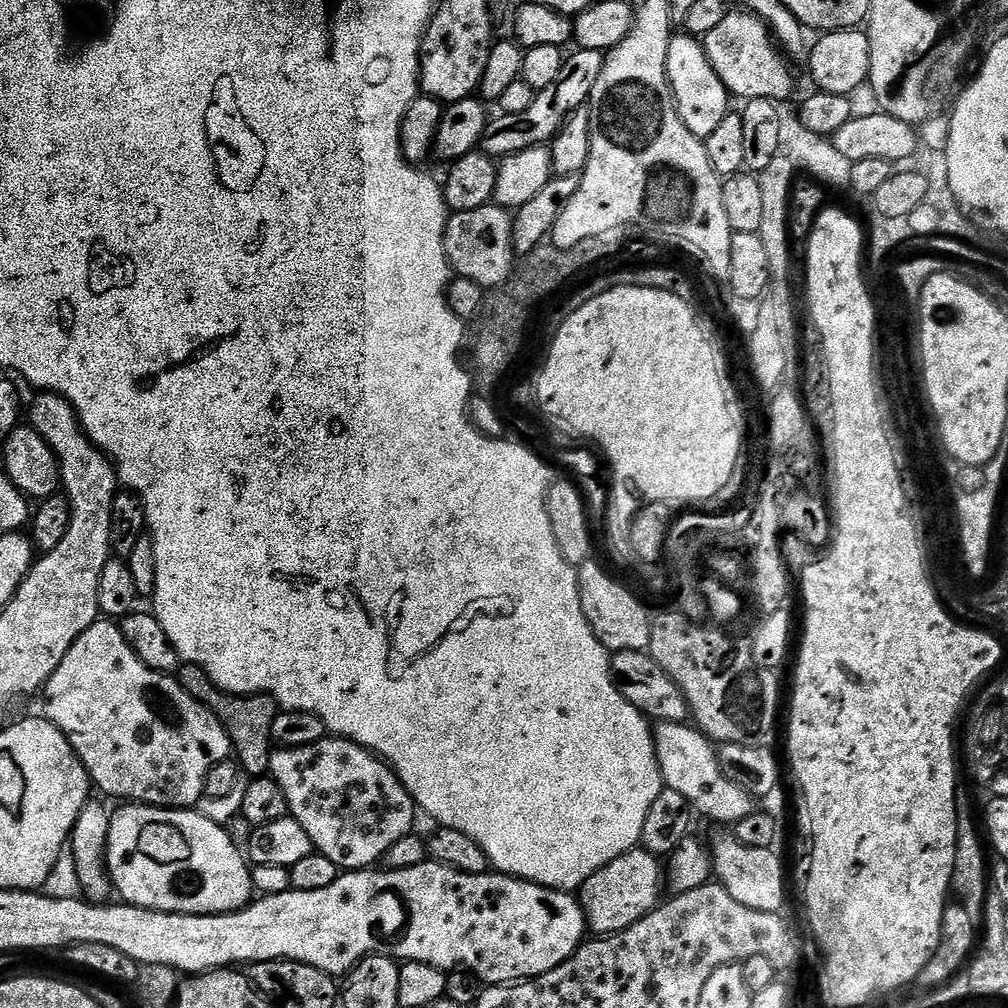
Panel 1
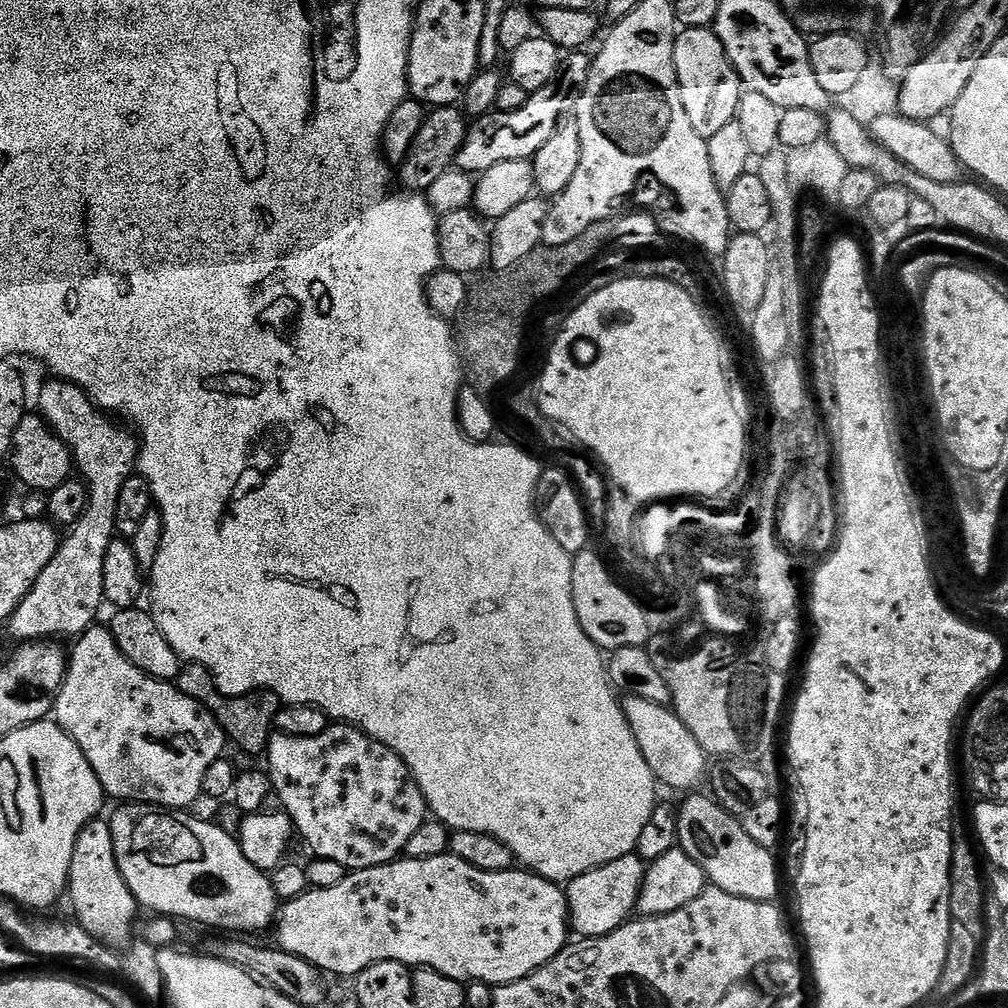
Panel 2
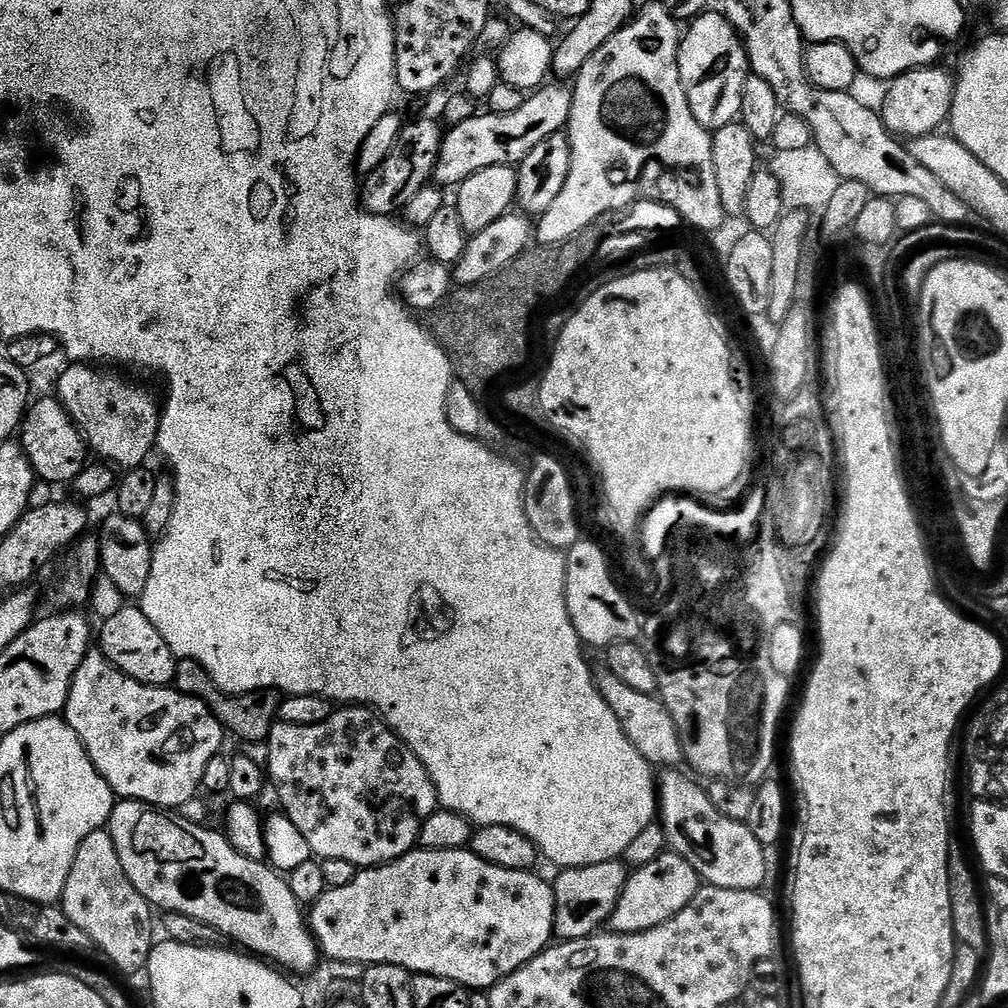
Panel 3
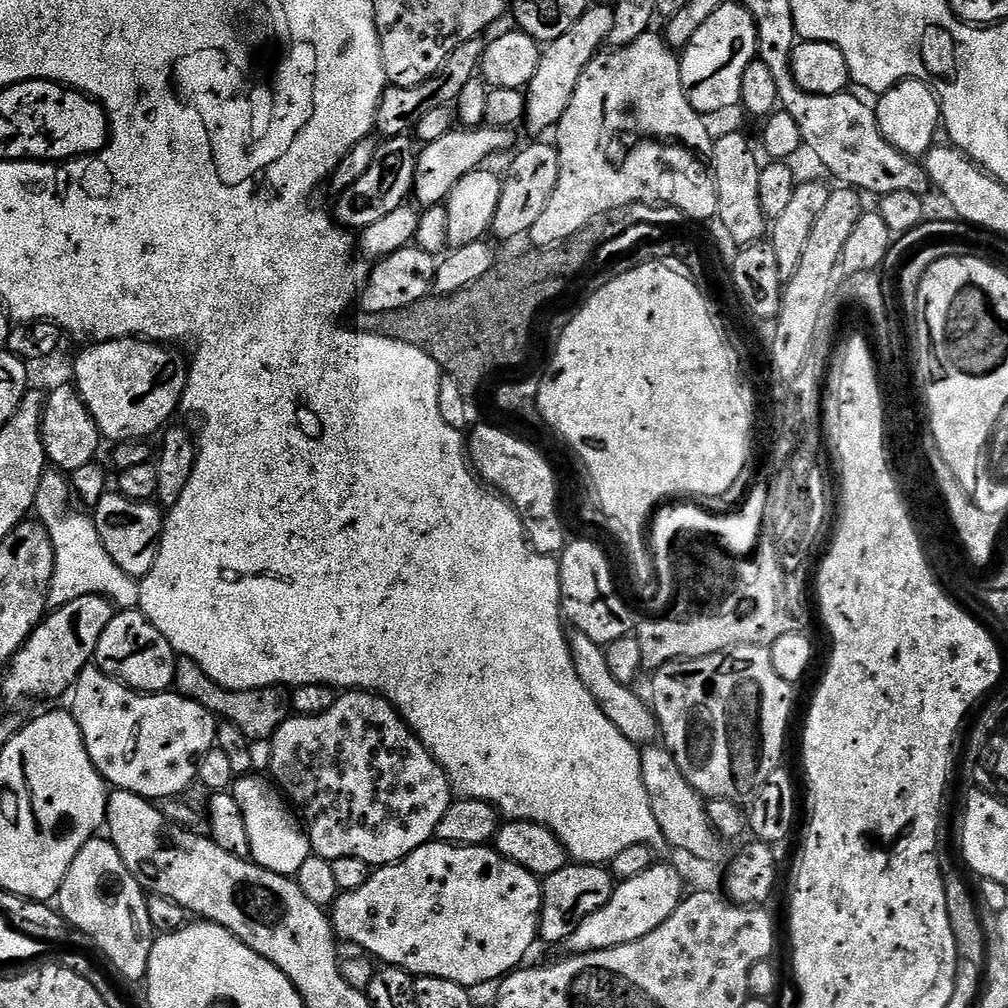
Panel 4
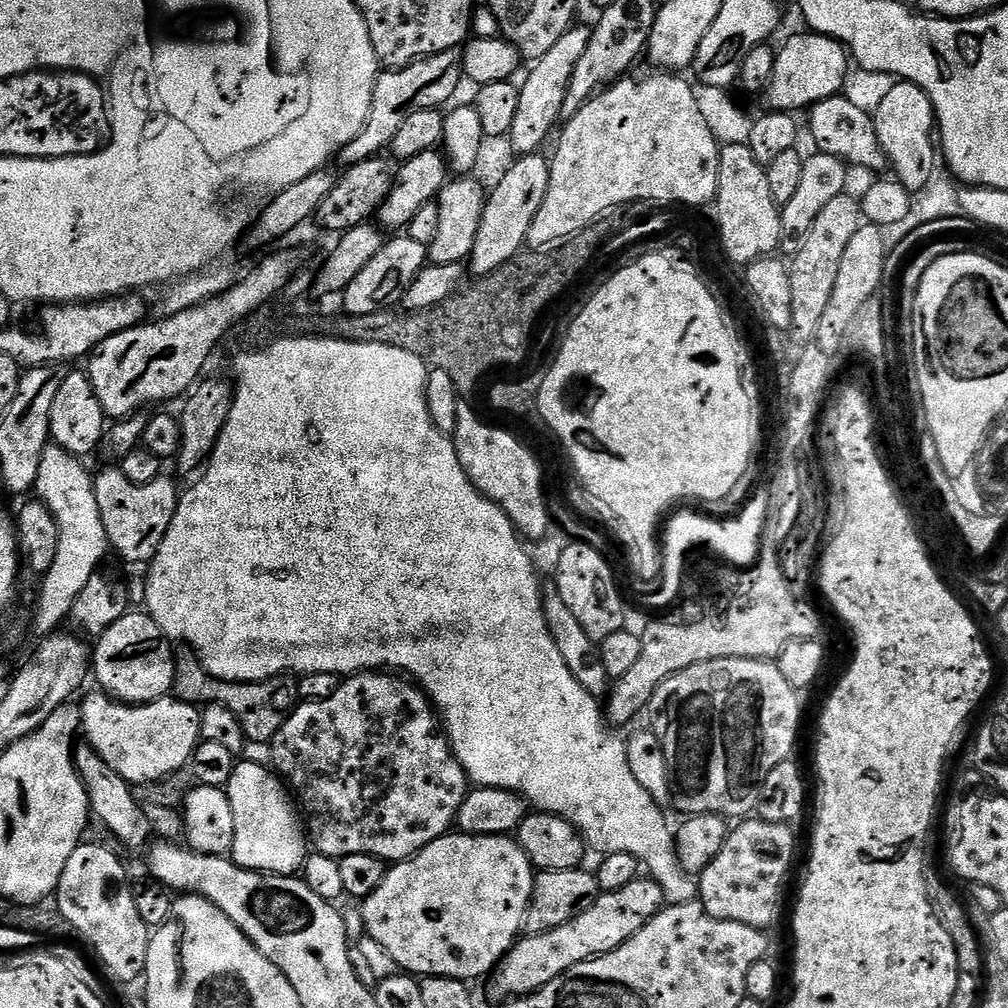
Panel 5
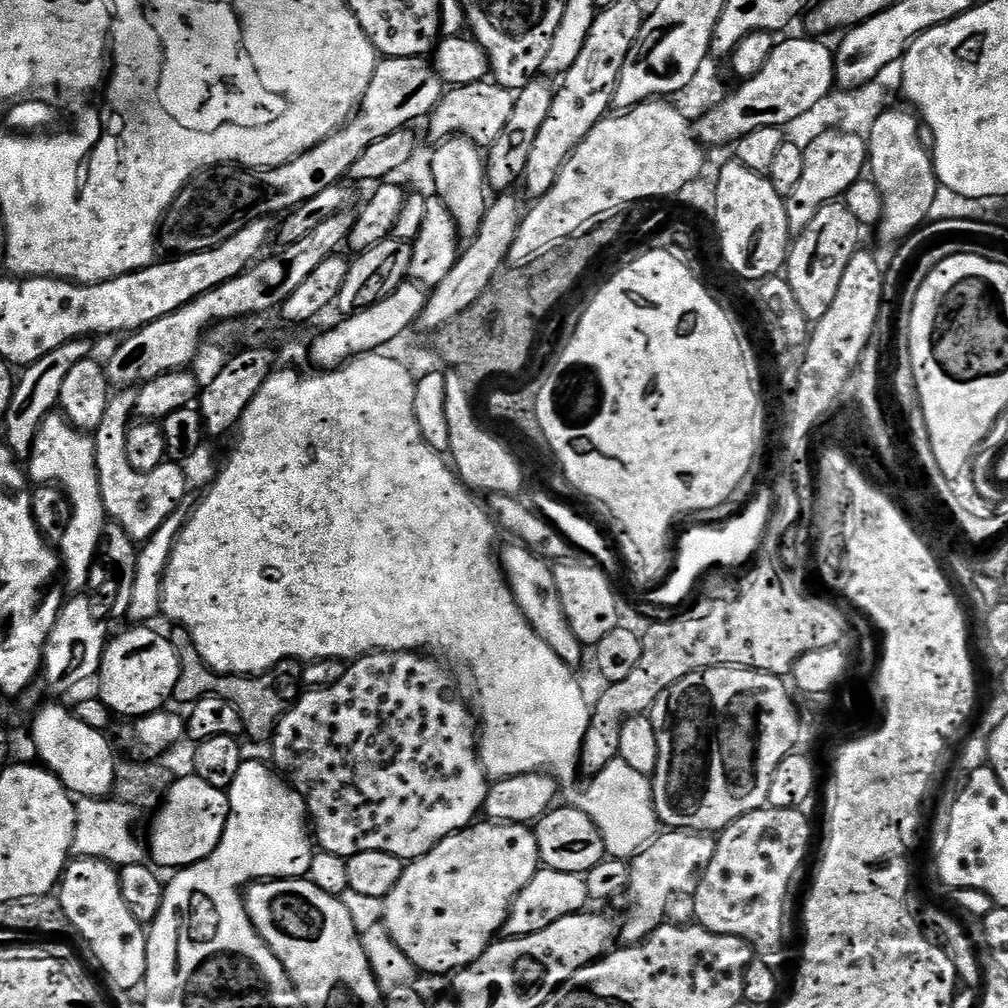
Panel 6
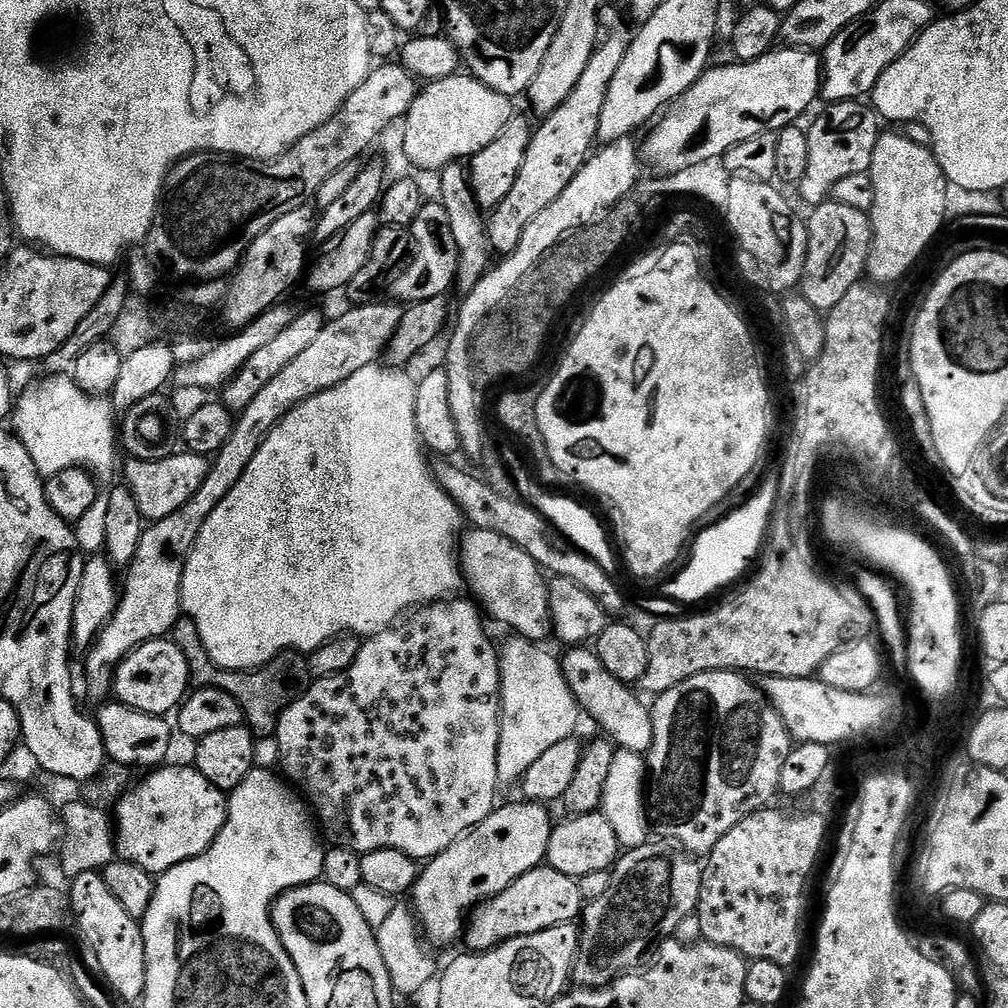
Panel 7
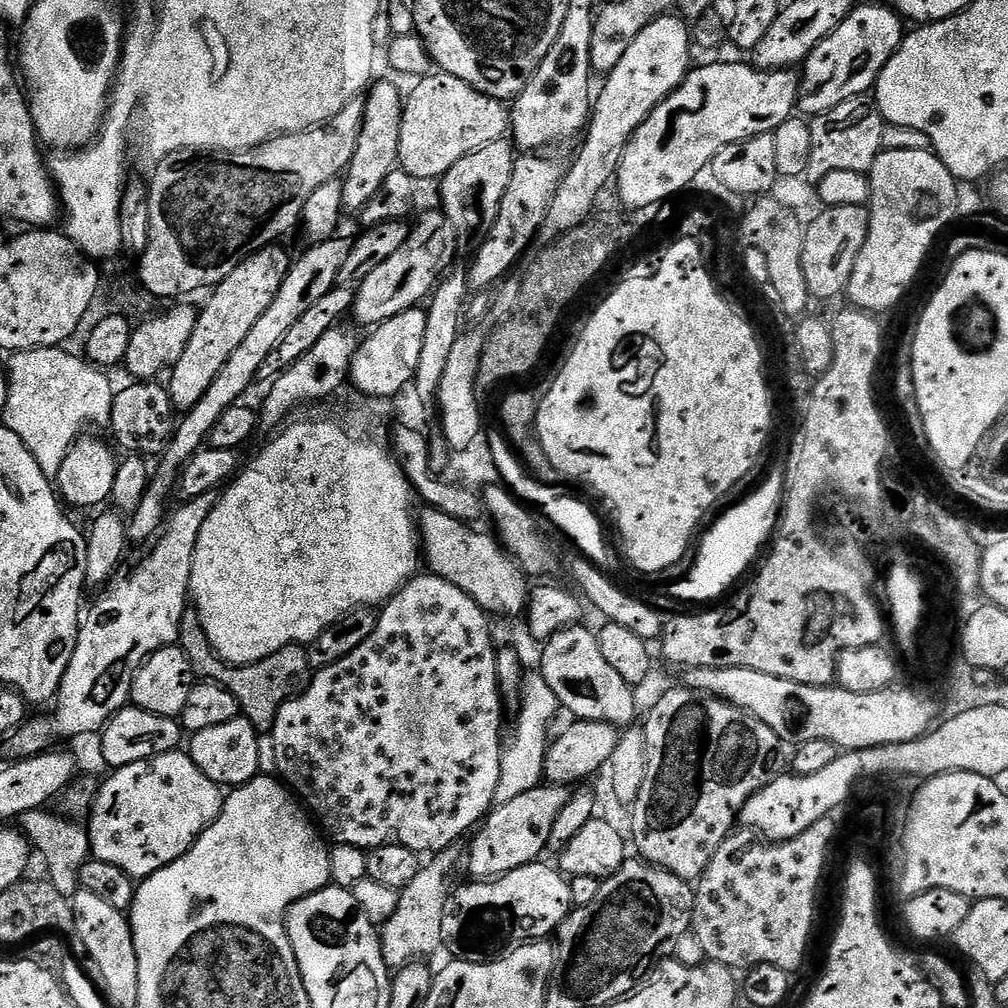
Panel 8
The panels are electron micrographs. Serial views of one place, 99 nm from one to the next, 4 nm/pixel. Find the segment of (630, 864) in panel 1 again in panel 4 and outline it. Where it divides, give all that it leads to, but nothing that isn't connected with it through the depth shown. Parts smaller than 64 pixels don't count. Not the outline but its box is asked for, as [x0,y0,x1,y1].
[539,862,613,945]

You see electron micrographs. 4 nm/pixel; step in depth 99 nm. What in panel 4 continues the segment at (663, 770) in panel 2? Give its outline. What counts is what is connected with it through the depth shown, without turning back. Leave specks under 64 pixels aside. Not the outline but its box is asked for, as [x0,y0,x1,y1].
[570,631,658,746]

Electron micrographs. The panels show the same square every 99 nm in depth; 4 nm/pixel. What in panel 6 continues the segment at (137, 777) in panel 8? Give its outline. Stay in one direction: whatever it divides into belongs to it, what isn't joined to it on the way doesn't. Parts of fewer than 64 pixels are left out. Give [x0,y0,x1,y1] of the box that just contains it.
[146,775,228,870]

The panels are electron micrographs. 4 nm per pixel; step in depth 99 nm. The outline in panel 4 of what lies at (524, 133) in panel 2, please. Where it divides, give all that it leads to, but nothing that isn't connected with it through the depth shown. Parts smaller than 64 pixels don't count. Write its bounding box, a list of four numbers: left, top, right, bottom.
[414,127,513,208]

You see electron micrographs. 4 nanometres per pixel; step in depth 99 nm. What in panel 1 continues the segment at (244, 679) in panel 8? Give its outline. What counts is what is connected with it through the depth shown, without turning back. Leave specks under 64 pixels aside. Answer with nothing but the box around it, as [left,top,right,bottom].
[178,663,278,777]

